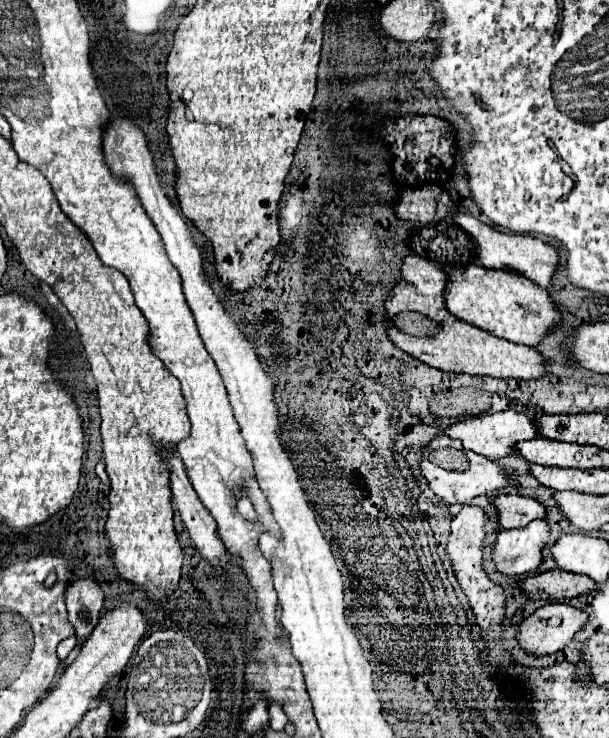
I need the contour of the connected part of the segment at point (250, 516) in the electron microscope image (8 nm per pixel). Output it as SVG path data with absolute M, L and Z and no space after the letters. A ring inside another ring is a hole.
M248 496L240 498L240 502L238 502L238 514L244 516L246 520L250 520L250 522L258 520L258 514L256 514L256 510L254 510L254 506L252 506L252 502L250 502Z

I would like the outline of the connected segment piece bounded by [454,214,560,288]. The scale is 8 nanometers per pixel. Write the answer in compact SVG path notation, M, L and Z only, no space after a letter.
M456 214L454 216L454 224L458 224L460 228L464 228L464 232L468 232L480 248L480 264L484 268L494 268L494 270L504 270L504 272L516 272L526 276L528 280L540 284L542 288L552 288L554 286L554 274L558 272L558 250L548 244L542 242L540 238L532 238L526 234L506 234L506 232L498 232L492 226L480 222L474 216L468 214Z

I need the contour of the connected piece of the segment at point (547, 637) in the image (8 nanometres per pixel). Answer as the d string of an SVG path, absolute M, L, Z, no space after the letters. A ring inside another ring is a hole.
M546 604L520 624L518 640L534 656L564 650L574 636L588 626L588 612L570 604Z

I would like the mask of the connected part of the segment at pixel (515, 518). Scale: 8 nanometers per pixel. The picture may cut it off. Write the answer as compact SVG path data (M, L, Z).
M500 494L494 498L500 514L502 528L524 528L536 518L546 518L546 506L534 498L524 498L518 494Z

